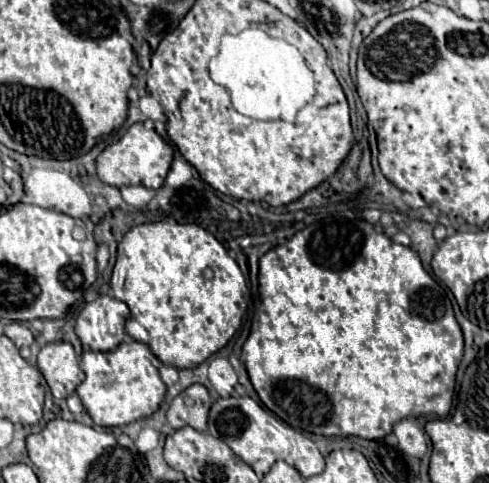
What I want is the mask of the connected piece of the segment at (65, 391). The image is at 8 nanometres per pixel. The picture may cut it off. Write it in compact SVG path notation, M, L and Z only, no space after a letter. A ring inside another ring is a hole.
M53 341L41 347L37 355L37 365L51 387L53 397L65 399L75 393L77 385L85 379L79 367L79 357L73 345L67 341Z

